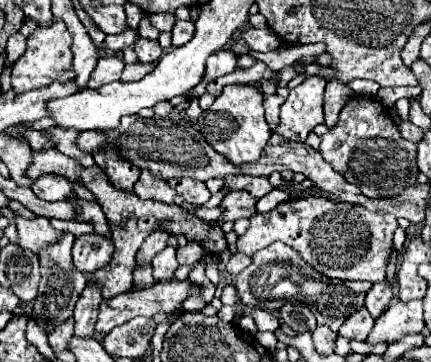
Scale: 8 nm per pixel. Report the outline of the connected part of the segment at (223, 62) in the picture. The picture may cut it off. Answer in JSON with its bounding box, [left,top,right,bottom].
[196,50,236,96]

